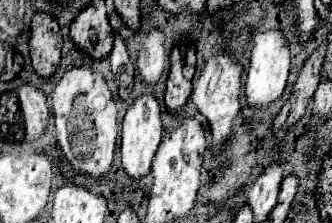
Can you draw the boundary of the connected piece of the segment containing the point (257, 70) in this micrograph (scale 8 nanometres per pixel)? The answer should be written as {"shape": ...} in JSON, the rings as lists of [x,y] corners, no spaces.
{"shape":[[[269,29],[269,31],[255,33],[251,63],[249,63],[247,81],[245,81],[245,95],[247,95],[249,105],[269,105],[277,97],[281,97],[285,83],[287,83],[287,75],[289,75],[289,65],[291,65],[289,49],[291,49],[291,41],[287,33],[283,33],[281,29]]]}

